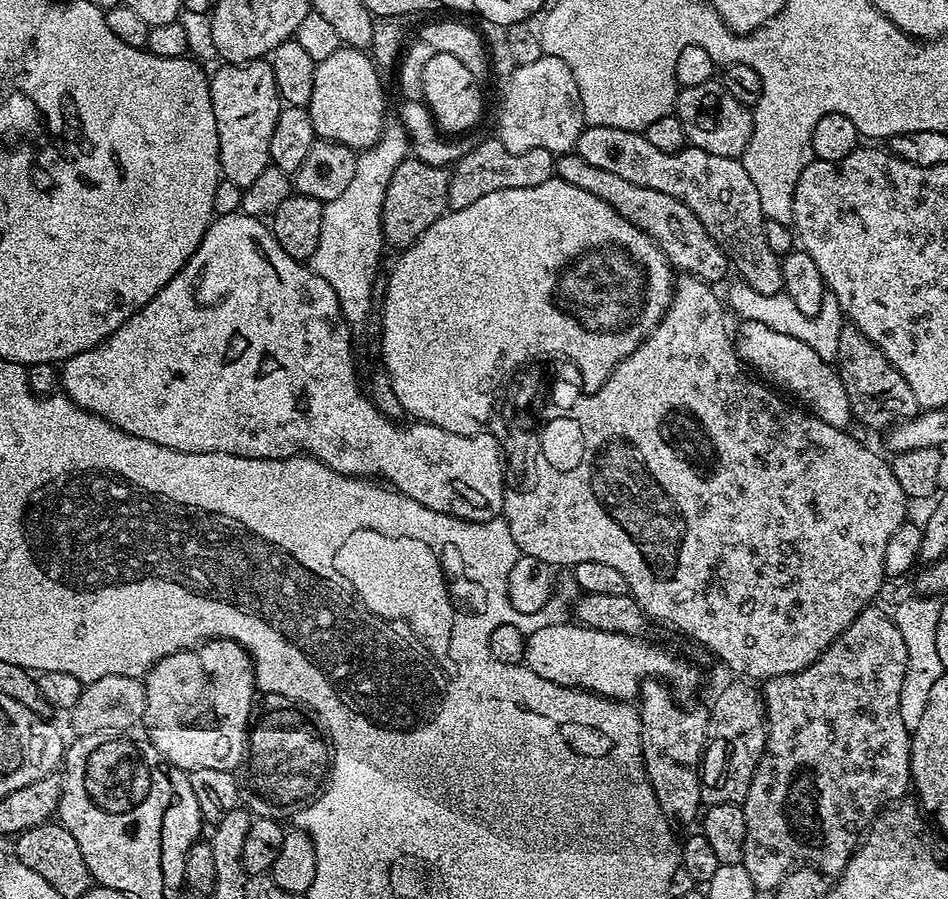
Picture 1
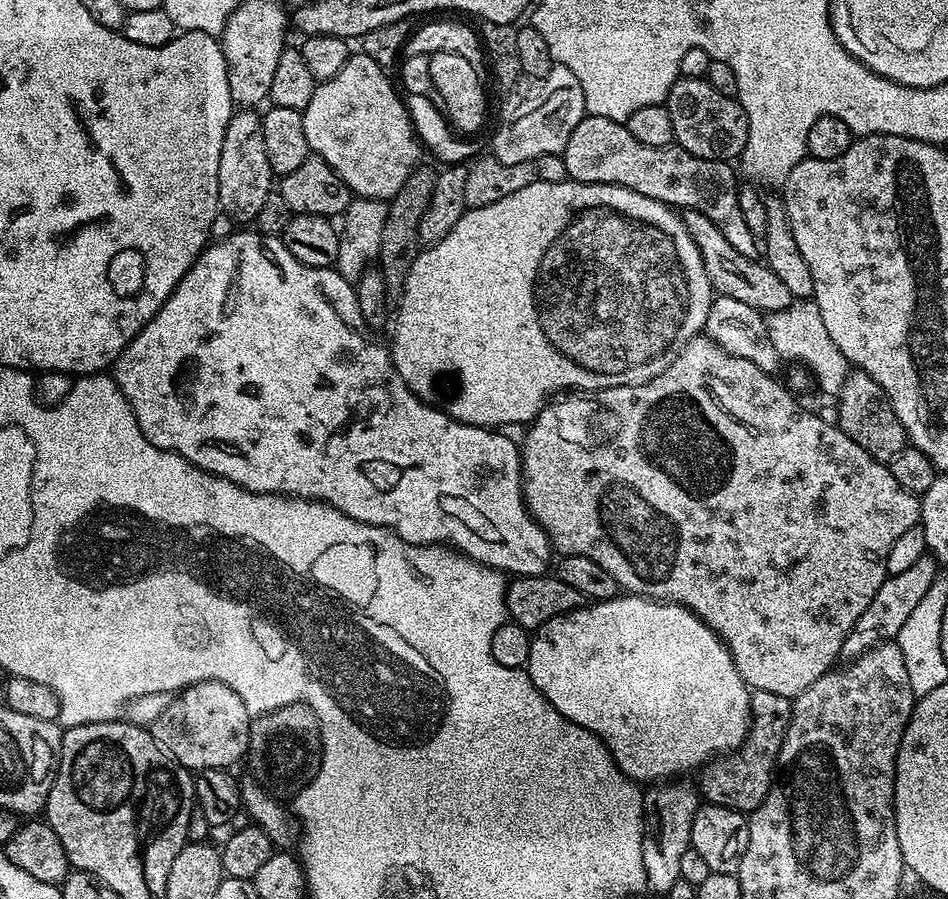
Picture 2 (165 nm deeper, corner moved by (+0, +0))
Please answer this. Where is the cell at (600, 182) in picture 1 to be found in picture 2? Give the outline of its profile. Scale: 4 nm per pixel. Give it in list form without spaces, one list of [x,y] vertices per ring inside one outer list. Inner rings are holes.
[[[685,208],[682,219],[688,228],[690,238],[694,238],[702,254],[702,262],[706,266],[706,274],[712,287],[719,295],[738,298],[738,302],[746,302],[746,306],[754,306],[762,314],[786,310],[794,302],[790,289],[779,280],[778,274],[774,274],[774,270],[770,270],[767,264],[759,259],[738,254],[738,250],[734,250],[734,246],[726,242],[722,230],[718,230],[718,226],[710,222],[706,214],[693,208]]]

